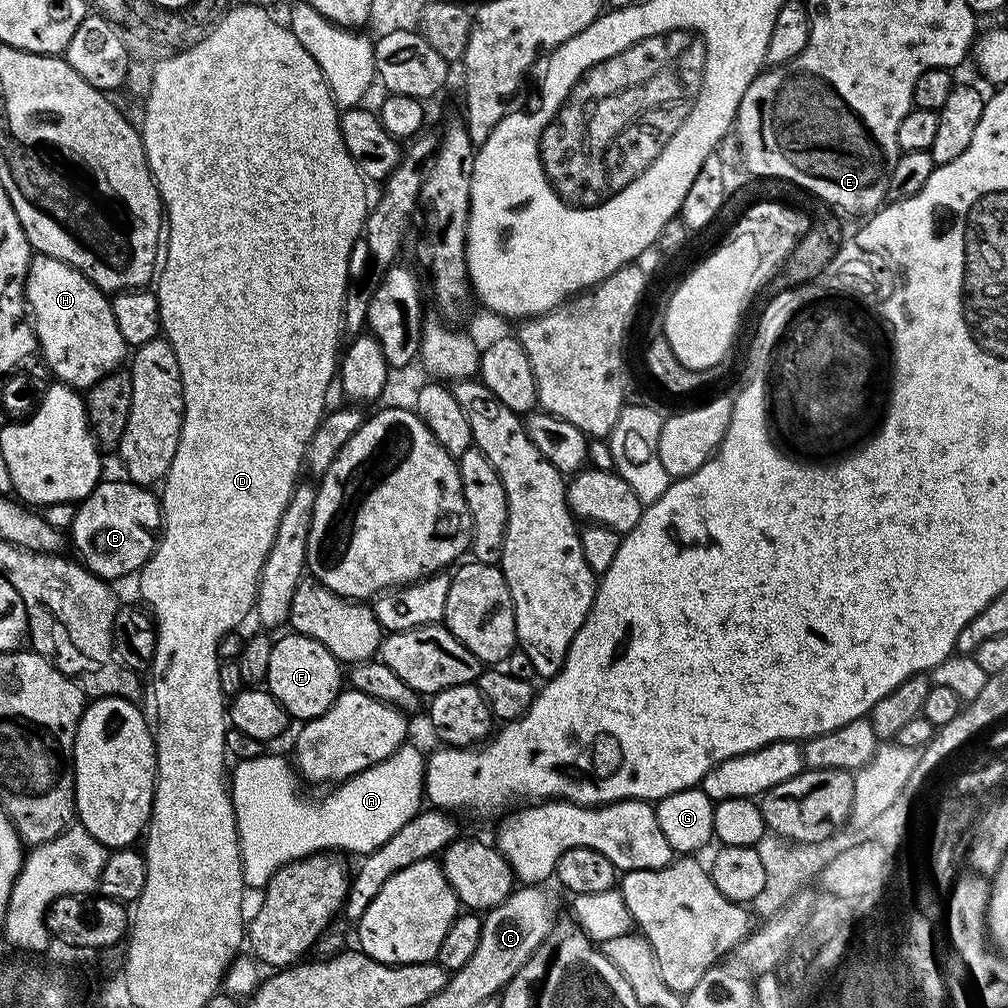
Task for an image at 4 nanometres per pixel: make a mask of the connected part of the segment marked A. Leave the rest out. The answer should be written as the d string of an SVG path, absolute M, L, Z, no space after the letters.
M412 742L405 743L393 756L388 756L382 762L378 762L374 766L370 766L366 770L362 770L358 774L354 774L348 780L341 780L339 784L335 785L324 797L319 800L316 796L307 796L306 793L300 789L302 785L301 777L298 775L295 767L291 763L288 764L280 756L271 756L265 754L258 758L250 758L249 760L241 760L235 766L236 769L231 769L230 772L230 791L232 793L232 805L236 811L236 826L242 830L242 863L244 865L244 883L249 889L257 888L263 890L267 883L270 882L271 876L280 868L286 866L288 863L294 863L296 860L305 859L310 855L316 853L331 853L335 850L340 854L347 854L346 852L357 852L357 857L363 858L369 852L378 850L378 846L382 846L382 842L386 842L386 838L390 838L390 834L395 834L396 831L406 826L406 822L410 822L410 818L414 818L422 811L422 805L425 803L426 797L424 794L424 765L426 763L425 753L420 753L418 749L412 745Z

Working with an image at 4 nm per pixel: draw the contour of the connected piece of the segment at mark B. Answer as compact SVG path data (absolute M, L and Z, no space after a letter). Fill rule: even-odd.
M127 478L121 480L101 479L96 489L85 500L79 501L74 522L70 529L70 544L76 547L75 555L79 557L85 568L102 580L116 582L119 576L139 573L140 569L152 556L156 549L158 533L162 527L162 509L157 493L147 487L134 484Z

